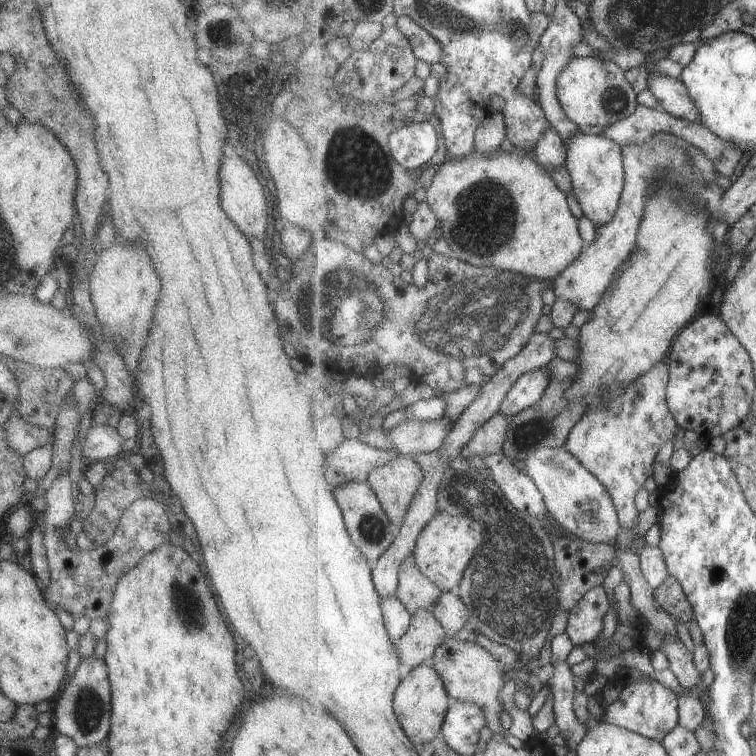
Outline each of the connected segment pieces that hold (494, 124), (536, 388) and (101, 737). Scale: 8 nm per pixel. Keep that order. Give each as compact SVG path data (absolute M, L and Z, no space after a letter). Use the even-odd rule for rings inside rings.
M503 111L494 112L477 130L477 154L496 154L505 142L508 129Z
M533 369L522 374L503 399L500 411L512 418L526 408L535 406L549 388L550 376L541 369Z
M90 654L81 657L73 676L61 687L61 691L51 702L51 726L59 732L72 738L77 747L96 745L105 741L110 727L110 686L104 659Z

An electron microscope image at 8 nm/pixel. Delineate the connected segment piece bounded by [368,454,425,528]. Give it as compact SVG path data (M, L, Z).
M399 455L371 471L368 481L376 490L385 512L398 528L403 526L408 510L424 482L423 465L413 455Z

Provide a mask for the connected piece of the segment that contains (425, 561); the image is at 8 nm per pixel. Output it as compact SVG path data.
M448 512L437 513L419 534L414 548L415 558L421 572L434 582L443 593L457 591L465 569L470 565L474 554L484 542L485 528L475 518L452 515Z

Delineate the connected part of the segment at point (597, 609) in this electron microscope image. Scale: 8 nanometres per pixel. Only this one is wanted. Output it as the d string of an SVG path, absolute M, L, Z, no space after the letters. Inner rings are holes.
M600 584L593 586L579 600L579 604L569 610L563 632L570 636L576 645L591 643L603 632L609 609L602 586Z

